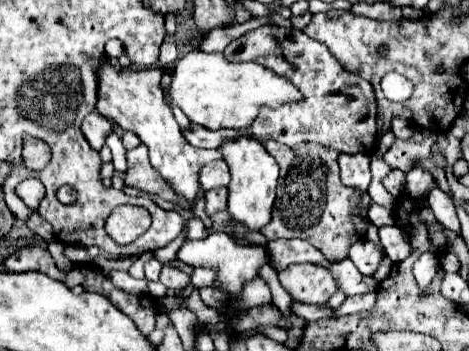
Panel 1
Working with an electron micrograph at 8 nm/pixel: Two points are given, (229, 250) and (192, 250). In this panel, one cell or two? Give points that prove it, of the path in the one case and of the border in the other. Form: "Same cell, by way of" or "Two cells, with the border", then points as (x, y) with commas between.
Same cell, by way of (211, 252)

